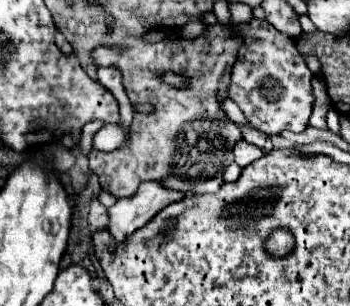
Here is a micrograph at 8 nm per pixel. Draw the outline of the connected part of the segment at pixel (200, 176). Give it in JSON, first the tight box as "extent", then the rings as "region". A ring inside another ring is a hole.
{"extent":[89,25,241,197],"region":[[[211,25],[209,27],[209,37],[203,41],[195,41],[195,45],[183,49],[183,55],[187,53],[187,65],[179,65],[179,59],[173,59],[173,47],[163,47],[163,43],[147,43],[141,37],[127,39],[125,53],[117,53],[115,47],[99,47],[93,51],[93,59],[101,67],[117,67],[123,73],[123,83],[125,83],[125,93],[131,101],[131,105],[143,105],[149,103],[153,107],[151,113],[133,113],[133,123],[131,123],[131,133],[129,139],[123,147],[115,151],[97,151],[93,149],[89,153],[89,169],[99,177],[99,185],[103,191],[113,193],[115,197],[129,197],[141,181],[151,181],[159,179],[163,181],[165,187],[179,189],[185,195],[203,195],[203,193],[215,193],[219,191],[223,183],[223,171],[229,163],[233,163],[233,145],[241,139],[241,131],[237,125],[225,115],[221,109],[221,99],[227,97],[227,85],[229,85],[229,73],[233,67],[233,61],[237,57],[237,45],[241,45],[241,39],[235,37],[231,31],[227,31],[229,25]],[[165,73],[175,73],[183,77],[185,87],[177,89],[171,87],[169,83],[163,81]]]}

